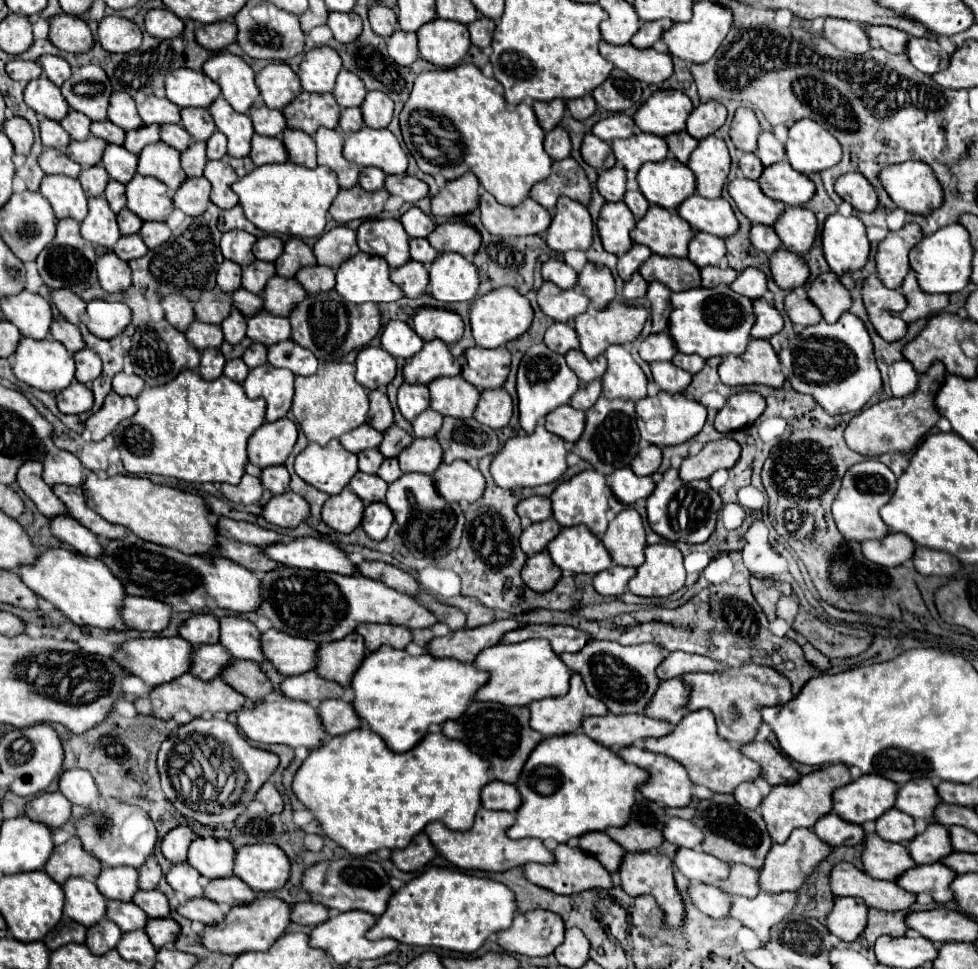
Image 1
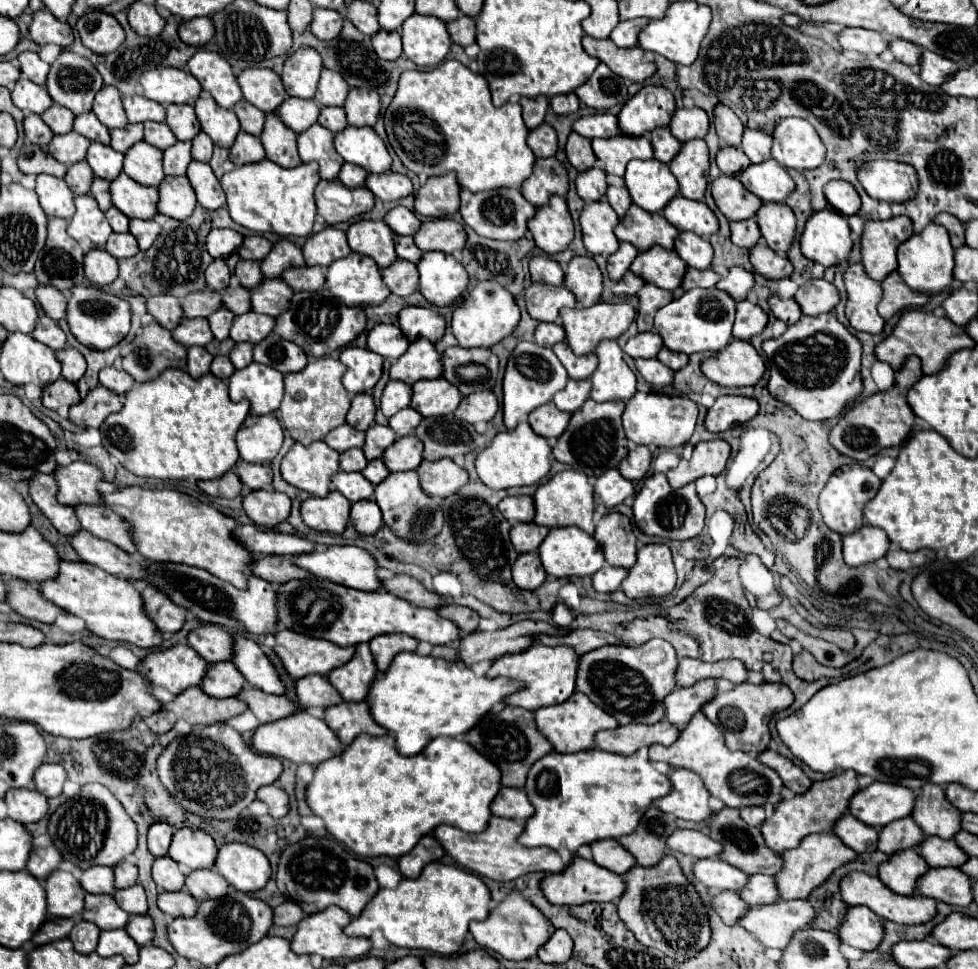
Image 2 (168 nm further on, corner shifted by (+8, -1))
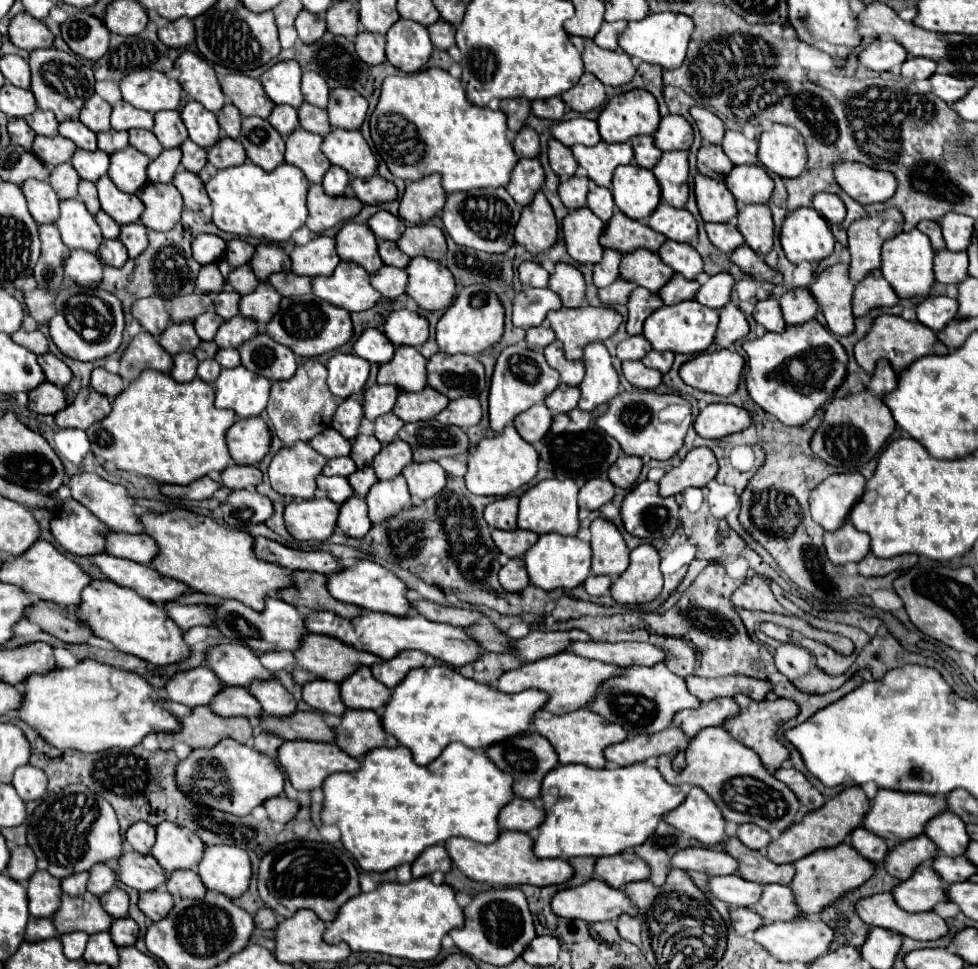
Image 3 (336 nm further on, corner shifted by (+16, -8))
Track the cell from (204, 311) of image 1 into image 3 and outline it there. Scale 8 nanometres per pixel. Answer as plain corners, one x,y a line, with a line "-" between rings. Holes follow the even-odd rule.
186,294
186,296
172,298
170,316
172,316
172,322
184,322
184,320
194,320
196,316
204,314
210,308
212,308
212,296

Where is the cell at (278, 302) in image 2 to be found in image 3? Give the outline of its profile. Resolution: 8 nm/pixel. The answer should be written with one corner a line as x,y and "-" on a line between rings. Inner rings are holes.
260,282
252,294
244,294
240,300
240,314
256,320
260,326
266,326
270,318
278,312
282,296
268,284

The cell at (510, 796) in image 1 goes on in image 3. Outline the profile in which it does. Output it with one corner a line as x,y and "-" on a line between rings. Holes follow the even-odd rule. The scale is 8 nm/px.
514,798
508,806
500,812
500,828
512,832
530,832
540,826
544,820
544,810
534,800

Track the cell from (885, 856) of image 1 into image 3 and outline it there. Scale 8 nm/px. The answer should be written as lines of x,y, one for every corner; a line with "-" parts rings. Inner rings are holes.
922,864
916,868
914,876
894,888
894,898
906,912
928,912
936,904
948,902
946,884
940,874
930,868
932,864

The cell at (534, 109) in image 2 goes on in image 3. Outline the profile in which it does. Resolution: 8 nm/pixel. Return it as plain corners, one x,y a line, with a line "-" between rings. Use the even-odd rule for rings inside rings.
512,98
512,100
502,100
500,110
508,118
508,128
512,132
518,132
524,126
524,120
530,114
530,100
524,98

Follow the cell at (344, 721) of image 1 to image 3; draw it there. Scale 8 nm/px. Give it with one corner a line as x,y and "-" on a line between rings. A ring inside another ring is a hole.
346,710
342,716
342,724
336,728
336,744
348,752
352,758
362,758
368,754
372,748
382,748
382,746
398,746
398,740
394,736
388,736
384,728
380,728
380,714
374,710

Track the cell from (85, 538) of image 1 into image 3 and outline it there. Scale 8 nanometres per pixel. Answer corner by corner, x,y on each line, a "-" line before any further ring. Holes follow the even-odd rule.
96,554
90,558
112,582
124,586
124,588
132,588
136,590
140,596
156,602
156,604
166,604
176,600
178,596
188,592
188,586
174,580
174,578
166,578
162,574
158,574
154,568
132,562
132,560
124,560
124,558
116,558
110,554

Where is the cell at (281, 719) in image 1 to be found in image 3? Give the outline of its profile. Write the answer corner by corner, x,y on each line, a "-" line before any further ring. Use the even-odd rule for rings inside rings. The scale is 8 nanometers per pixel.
306,740
284,742
280,746
280,750
278,750
278,764
288,774
292,786
296,790
306,790
306,792
316,790
316,788
322,788
322,784
328,778
328,774
334,774
334,772
356,772
356,770
360,770
360,760
348,756
336,744
306,742

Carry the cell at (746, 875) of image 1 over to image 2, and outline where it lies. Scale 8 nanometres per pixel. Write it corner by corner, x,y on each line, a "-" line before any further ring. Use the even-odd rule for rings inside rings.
750,875
748,885
744,885
744,889
740,889
738,895
744,897
748,905
766,905
778,901
774,877
768,875

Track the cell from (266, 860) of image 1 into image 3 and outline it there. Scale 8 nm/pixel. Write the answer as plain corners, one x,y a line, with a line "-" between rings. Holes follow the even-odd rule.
208,846
196,872
208,890
238,898
250,886
252,864
248,854
236,846

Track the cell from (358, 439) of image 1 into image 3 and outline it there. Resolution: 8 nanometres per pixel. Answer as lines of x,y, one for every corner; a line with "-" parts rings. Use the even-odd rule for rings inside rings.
326,428
324,432
320,432
320,436
314,436
310,440
310,446
328,460
350,454
350,442
334,428

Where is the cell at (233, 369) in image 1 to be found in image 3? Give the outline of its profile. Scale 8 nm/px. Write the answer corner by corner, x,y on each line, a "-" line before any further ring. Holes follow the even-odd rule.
202,360
198,364
198,378
206,380
206,382
214,382
220,376
220,364
216,364
216,360

